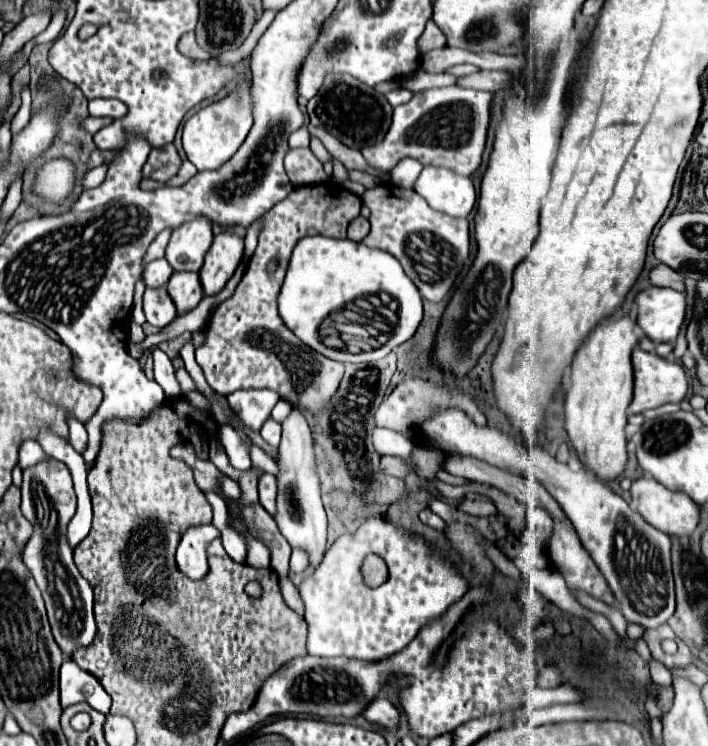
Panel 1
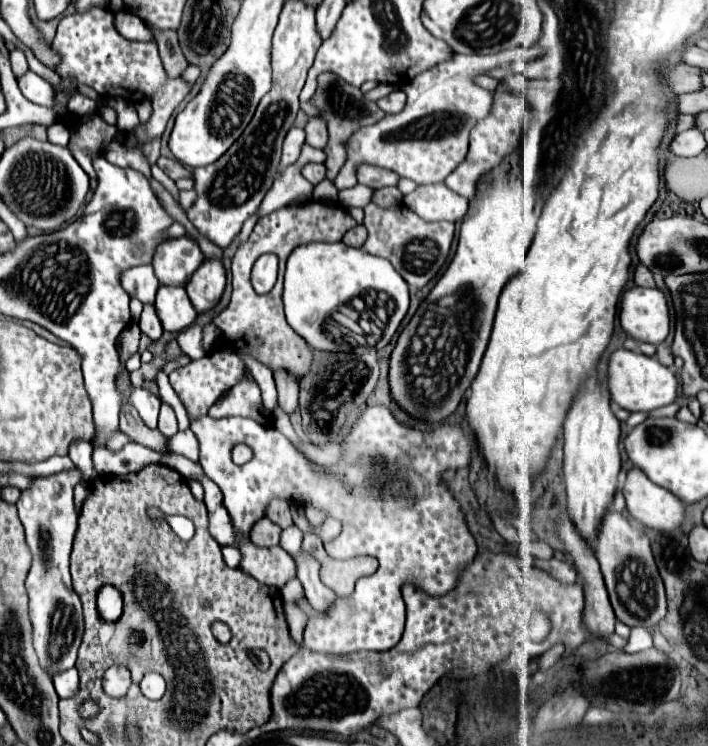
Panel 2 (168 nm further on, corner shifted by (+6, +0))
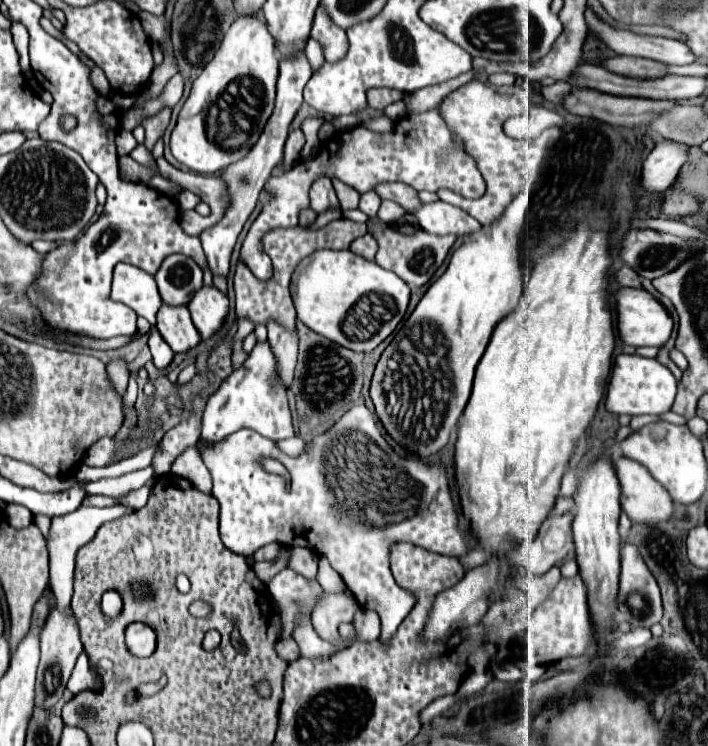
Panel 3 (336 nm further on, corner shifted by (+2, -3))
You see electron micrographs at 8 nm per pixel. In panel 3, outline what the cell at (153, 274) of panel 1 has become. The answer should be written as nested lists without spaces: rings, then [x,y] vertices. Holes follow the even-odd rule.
[[[119,263],[114,268],[111,298],[127,304],[151,324],[155,324],[155,314],[163,304],[155,278],[127,263]]]

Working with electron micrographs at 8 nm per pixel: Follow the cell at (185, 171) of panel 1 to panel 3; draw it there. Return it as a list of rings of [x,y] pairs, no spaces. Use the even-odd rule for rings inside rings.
[[[183,190],[183,192],[177,196],[177,206],[179,206],[179,210],[181,210],[181,212],[195,208],[195,206],[197,206],[197,202],[199,202],[199,198],[197,198],[191,190]]]

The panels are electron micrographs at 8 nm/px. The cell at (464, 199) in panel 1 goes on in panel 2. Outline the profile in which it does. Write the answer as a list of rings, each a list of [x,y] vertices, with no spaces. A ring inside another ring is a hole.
[[[443,183],[419,185],[413,193],[405,195],[403,203],[407,203],[411,211],[415,211],[421,219],[427,221],[457,223],[467,213],[467,199],[443,187]]]

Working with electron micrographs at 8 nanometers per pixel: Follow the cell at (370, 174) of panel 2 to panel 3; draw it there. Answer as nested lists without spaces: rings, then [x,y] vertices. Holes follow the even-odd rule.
[[[383,182],[383,184],[377,184],[375,192],[381,198],[387,198],[387,200],[393,200],[393,202],[401,204],[407,212],[411,212],[411,210],[415,210],[415,206],[419,206],[417,192],[411,190],[411,186],[407,186],[403,182]]]

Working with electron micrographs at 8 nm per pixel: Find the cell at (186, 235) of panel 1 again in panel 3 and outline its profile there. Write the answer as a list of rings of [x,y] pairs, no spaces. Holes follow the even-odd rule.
[[[171,254],[161,264],[159,272],[155,274],[159,294],[165,304],[181,306],[191,300],[191,294],[203,286],[203,270],[185,254]]]

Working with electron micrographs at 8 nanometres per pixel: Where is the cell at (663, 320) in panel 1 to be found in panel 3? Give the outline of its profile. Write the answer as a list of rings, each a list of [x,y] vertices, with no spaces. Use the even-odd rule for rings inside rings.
[[[621,288],[617,292],[617,328],[619,336],[629,346],[657,346],[661,348],[673,332],[673,320],[667,310],[643,288]]]

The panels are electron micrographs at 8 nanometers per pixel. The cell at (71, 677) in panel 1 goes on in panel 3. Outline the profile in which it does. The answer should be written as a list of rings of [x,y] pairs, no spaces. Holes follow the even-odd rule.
[[[83,652],[83,654],[79,656],[79,660],[77,660],[77,666],[75,666],[71,678],[69,678],[67,690],[69,690],[71,694],[79,694],[81,690],[89,690],[89,688],[91,688],[91,690],[97,688],[97,678],[95,678],[95,674],[91,672],[89,662],[87,662],[87,656],[85,656],[85,652]]]

